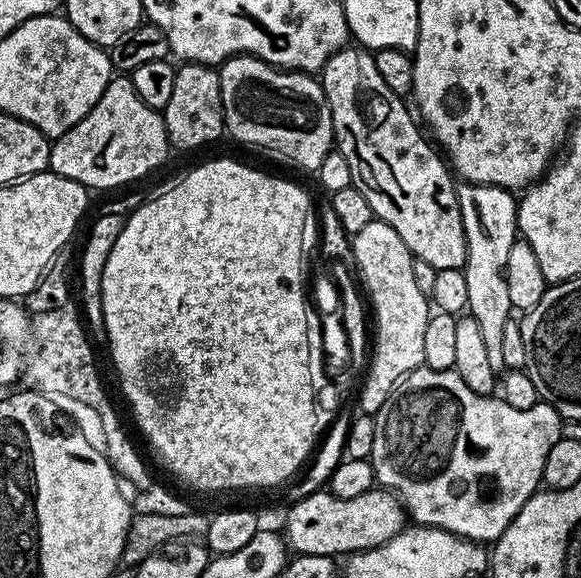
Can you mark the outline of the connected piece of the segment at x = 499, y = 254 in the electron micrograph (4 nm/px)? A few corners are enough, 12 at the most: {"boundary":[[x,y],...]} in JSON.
{"boundary":[[457,186],[468,313],[488,363],[506,369],[506,268],[519,236],[515,194]]}

